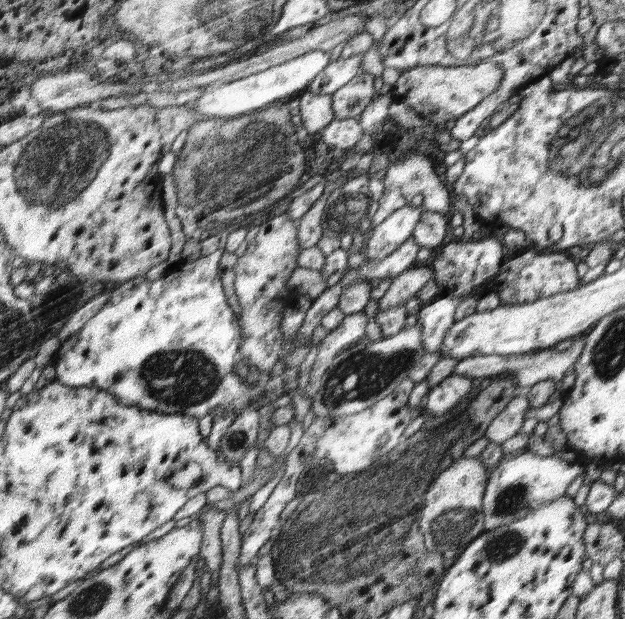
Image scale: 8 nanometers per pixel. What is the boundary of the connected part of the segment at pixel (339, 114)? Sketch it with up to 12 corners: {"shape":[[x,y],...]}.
{"shape":[[360,73],[332,95],[336,119],[358,119],[375,96]]}

